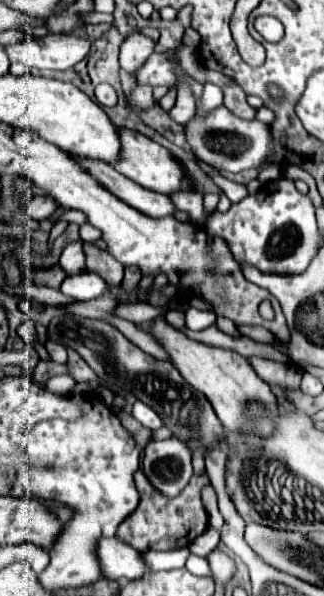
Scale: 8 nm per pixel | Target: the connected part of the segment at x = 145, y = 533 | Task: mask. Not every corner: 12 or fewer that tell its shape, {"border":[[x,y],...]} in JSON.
{"border":[[141,471],[139,507],[115,537],[133,549],[189,547],[207,529],[193,475],[179,497],[161,497]]}

